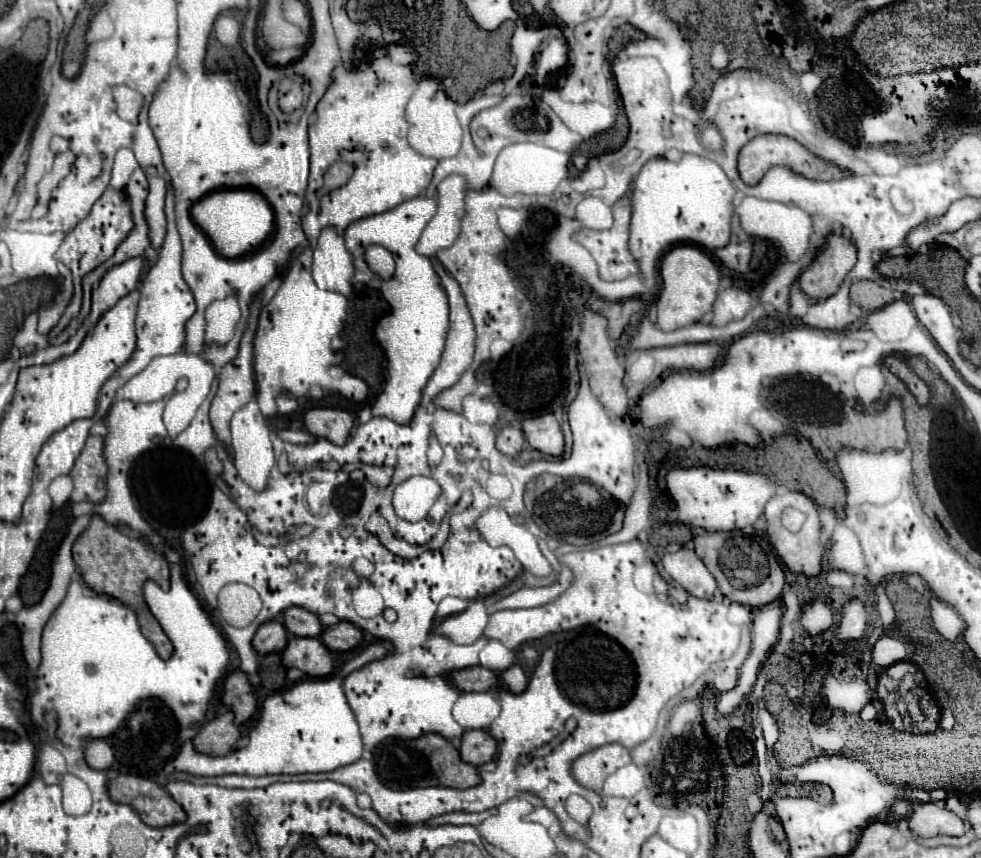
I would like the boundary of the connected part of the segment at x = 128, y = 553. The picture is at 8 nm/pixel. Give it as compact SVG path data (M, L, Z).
M93 515L89 527L81 533L81 537L73 545L73 559L83 571L81 577L89 585L89 589L113 597L121 603L127 603L127 607L131 607L137 613L139 627L143 635L155 645L159 657L169 659L173 655L173 643L163 633L161 625L155 621L143 599L145 581L155 581L159 587L169 587L169 563L165 561L165 557L155 553L143 541L123 535L119 529L105 523L99 515Z

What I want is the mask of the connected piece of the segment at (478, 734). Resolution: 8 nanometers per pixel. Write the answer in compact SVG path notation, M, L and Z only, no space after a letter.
M465 731L461 737L461 759L471 765L483 765L497 753L497 741L487 731Z

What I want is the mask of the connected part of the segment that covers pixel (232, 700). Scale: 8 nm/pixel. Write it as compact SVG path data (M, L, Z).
M233 671L223 683L223 703L233 705L235 723L245 723L257 709L257 699L253 695L251 683L243 671Z

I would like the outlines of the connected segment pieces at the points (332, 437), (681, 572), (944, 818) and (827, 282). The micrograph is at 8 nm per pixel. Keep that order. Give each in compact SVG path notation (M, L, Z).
M311 409L305 413L305 427L315 437L323 437L335 445L345 445L353 429L353 415L343 409Z
M681 547L675 553L663 555L663 567L673 581L677 581L689 595L699 599L711 599L717 581L707 571L705 563L689 547Z
M943 801L939 803L919 803L909 817L909 827L915 835L927 839L937 835L963 835L963 819L951 813Z
M829 235L823 253L799 275L801 291L811 299L827 299L839 291L841 281L857 261L855 245L843 235Z

